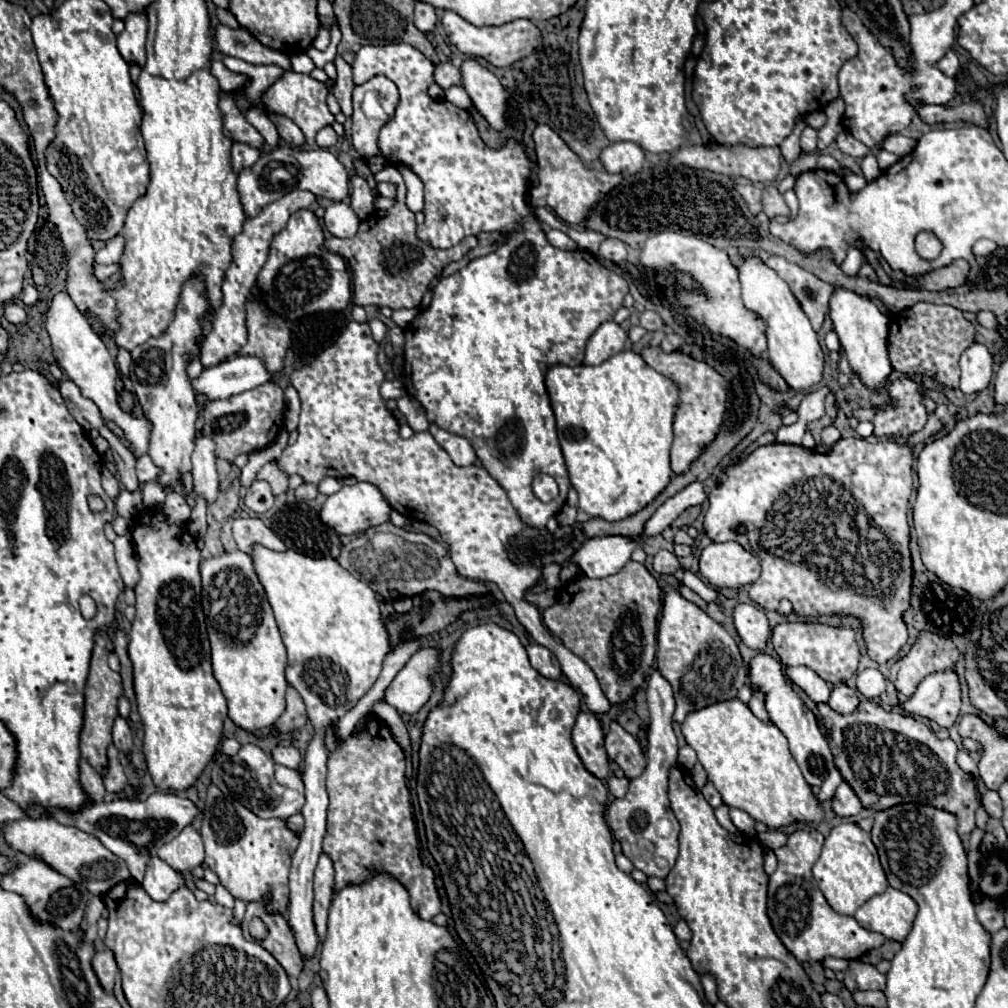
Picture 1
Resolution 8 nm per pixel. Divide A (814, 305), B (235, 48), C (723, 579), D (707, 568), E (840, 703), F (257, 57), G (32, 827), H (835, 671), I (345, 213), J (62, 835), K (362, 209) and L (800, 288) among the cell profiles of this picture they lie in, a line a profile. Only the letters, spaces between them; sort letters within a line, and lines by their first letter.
A L
B F
C D
E
G J
H
I
K

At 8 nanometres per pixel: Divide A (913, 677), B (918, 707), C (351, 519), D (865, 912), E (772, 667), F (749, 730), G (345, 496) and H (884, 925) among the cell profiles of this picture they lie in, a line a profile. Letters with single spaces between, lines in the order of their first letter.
A
B
C G
D H
E
F

